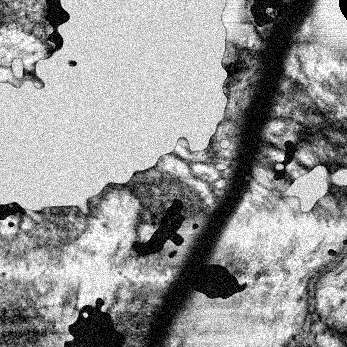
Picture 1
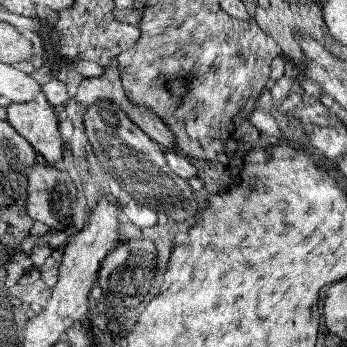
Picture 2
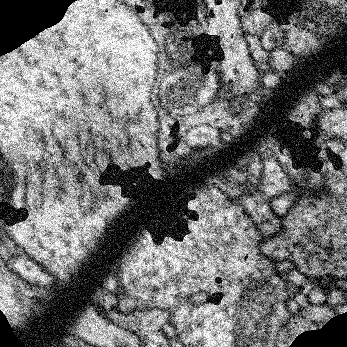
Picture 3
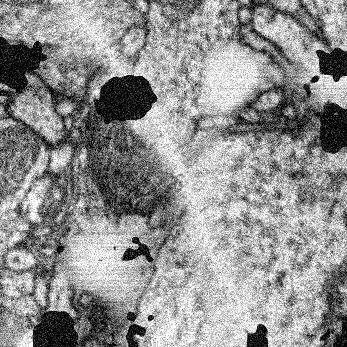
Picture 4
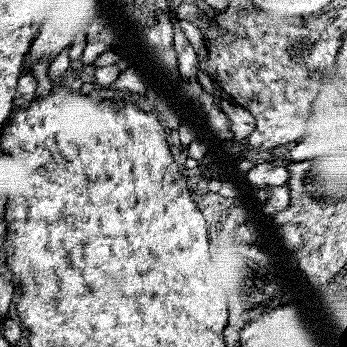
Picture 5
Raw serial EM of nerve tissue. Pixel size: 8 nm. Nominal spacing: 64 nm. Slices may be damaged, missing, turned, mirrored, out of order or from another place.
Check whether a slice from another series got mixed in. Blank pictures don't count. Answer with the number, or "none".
none

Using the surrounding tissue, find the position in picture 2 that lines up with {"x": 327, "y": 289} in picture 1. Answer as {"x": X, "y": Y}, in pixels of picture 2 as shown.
{"x": 335, "y": 301}

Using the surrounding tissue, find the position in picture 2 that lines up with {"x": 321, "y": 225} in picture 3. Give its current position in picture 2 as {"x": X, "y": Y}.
{"x": 81, "y": 38}

